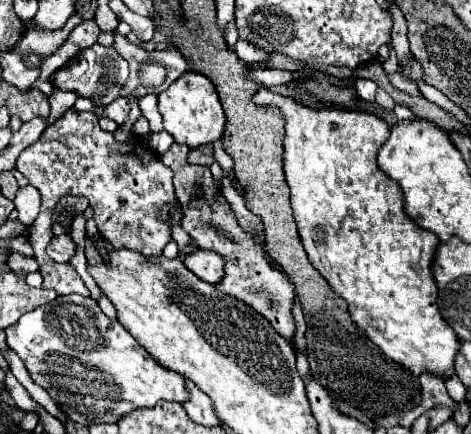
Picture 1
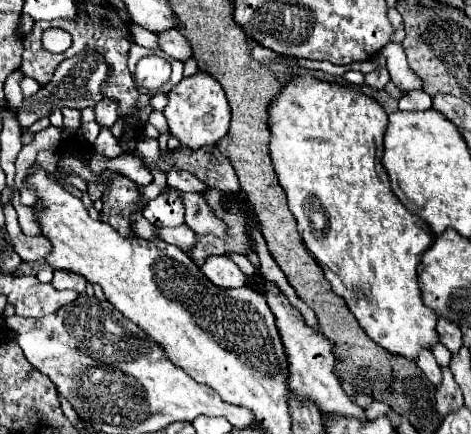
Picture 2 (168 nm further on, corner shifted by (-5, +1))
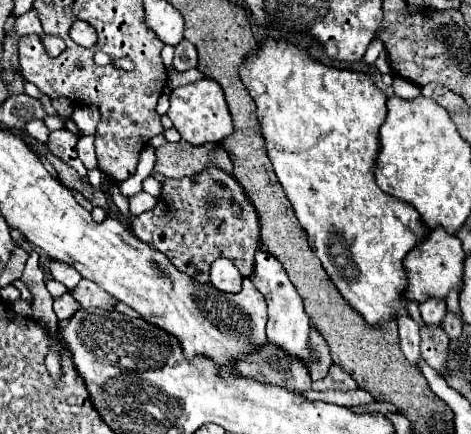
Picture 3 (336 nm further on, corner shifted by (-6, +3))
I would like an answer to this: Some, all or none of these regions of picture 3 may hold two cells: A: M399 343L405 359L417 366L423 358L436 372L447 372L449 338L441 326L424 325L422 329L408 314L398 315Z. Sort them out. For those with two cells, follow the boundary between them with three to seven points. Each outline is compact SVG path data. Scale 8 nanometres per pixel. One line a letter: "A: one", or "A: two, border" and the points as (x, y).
A: two, border (420, 328), (419, 353), (421, 357)

